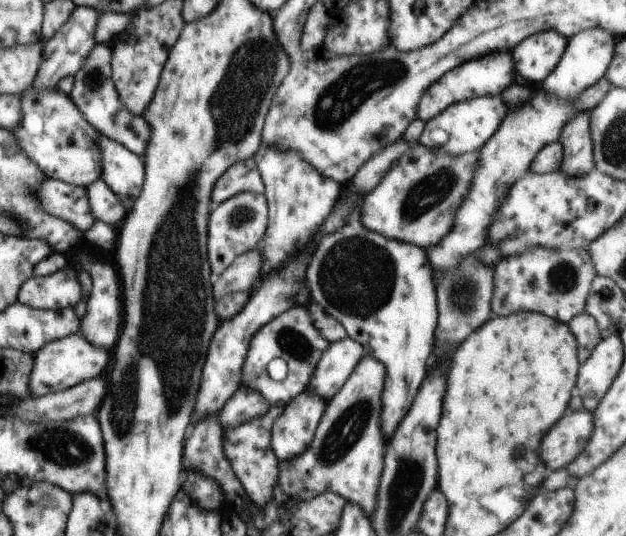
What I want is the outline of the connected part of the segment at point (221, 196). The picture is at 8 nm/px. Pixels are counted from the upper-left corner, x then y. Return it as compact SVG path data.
M253 159L237 161L217 179L211 193L211 206L225 203L231 197L241 197L245 192L264 194L265 191L255 161Z

